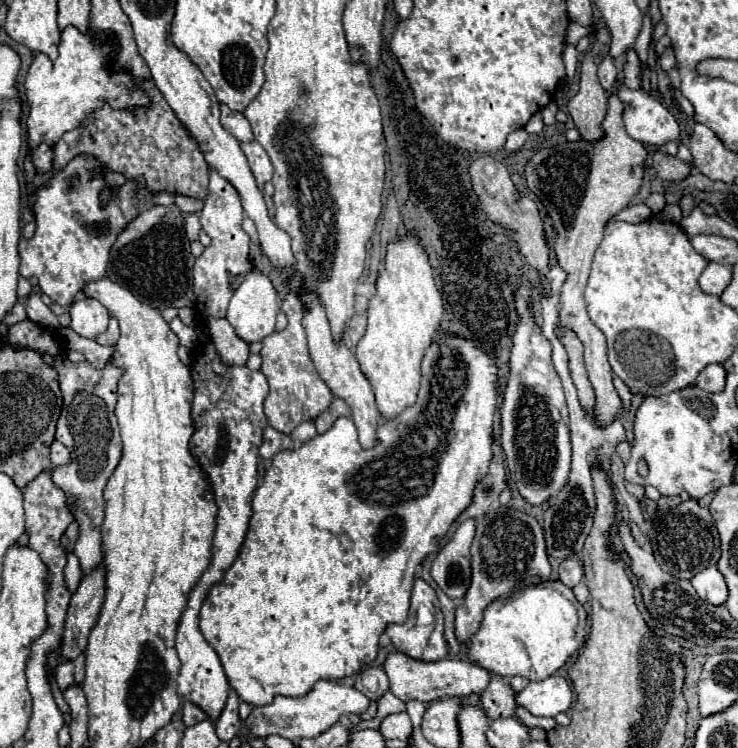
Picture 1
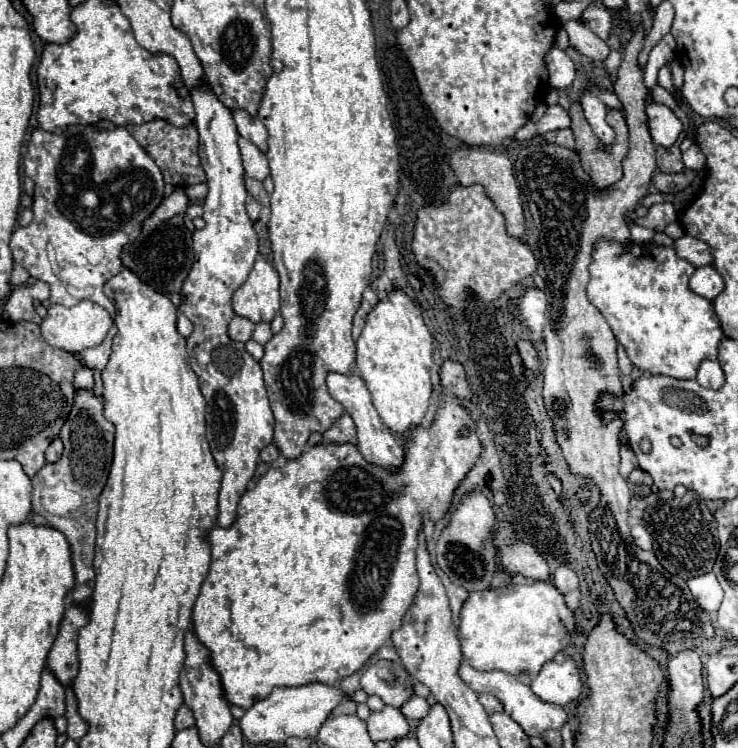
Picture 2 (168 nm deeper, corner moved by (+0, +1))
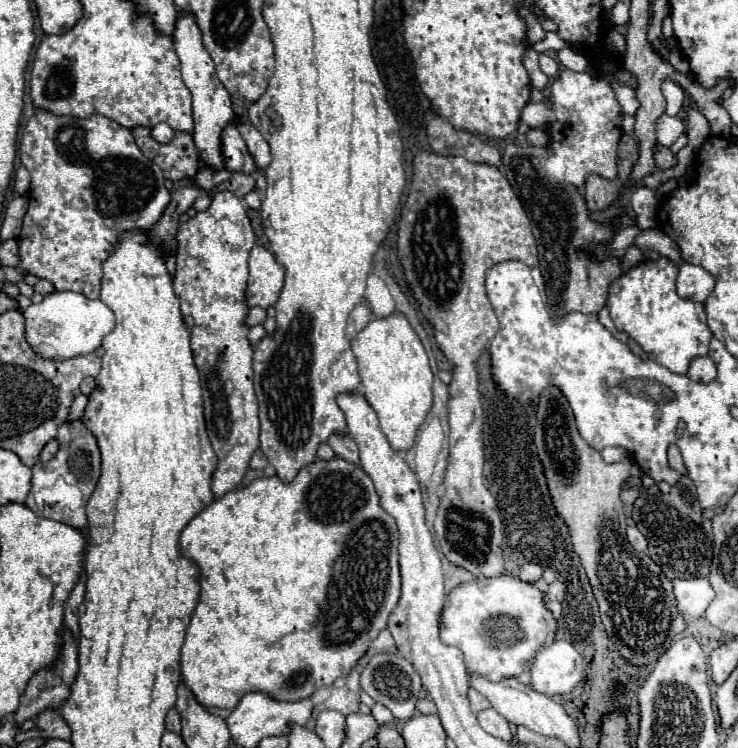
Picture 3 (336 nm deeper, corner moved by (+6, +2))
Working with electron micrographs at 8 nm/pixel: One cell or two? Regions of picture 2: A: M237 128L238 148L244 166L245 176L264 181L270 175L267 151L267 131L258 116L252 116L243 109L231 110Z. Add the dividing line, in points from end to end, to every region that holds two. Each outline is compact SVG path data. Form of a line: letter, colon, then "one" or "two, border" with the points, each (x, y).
A: two, border (239, 137), (247, 138), (264, 152)

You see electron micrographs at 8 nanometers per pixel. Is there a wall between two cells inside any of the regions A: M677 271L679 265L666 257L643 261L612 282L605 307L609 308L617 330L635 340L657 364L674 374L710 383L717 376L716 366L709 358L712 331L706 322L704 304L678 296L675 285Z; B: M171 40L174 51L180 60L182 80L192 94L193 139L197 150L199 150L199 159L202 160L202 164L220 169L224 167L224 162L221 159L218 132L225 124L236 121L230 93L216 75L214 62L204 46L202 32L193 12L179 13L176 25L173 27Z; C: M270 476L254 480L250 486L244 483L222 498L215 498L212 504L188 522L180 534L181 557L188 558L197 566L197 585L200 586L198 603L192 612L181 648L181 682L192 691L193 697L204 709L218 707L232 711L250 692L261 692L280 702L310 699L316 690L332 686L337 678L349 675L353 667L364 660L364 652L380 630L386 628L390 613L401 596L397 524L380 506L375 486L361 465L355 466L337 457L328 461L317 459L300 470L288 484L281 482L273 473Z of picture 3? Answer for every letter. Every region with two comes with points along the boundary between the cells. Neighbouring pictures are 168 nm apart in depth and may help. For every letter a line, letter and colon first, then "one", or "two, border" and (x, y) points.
A: two, border (708, 355), (694, 357), (689, 362), (687, 374)
B: one
C: one

